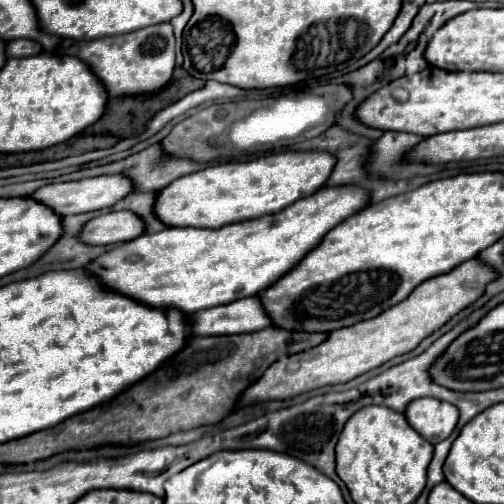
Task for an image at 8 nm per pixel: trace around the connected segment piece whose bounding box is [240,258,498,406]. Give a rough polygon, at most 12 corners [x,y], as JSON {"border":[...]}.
{"border":[[472,258],[280,358],[240,406],[342,384],[414,350],[498,272]]}

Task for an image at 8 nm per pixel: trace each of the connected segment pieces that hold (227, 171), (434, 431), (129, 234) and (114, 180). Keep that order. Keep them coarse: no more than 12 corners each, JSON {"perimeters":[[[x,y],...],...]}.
{"perimeters":[[[330,152],[222,162],[160,190],[168,226],[276,214],[330,178]],[[412,400],[404,412],[430,444],[446,440],[458,422],[450,402]],[[130,212],[92,218],[80,232],[86,244],[130,242],[146,230]],[[122,174],[46,184],[32,198],[56,214],[110,208],[134,192]]]}

